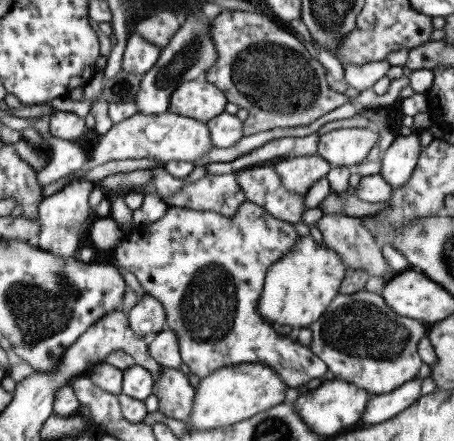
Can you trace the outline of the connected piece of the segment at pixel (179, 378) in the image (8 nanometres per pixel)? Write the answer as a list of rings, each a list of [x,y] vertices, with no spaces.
[[[160,367],[160,375],[153,384],[153,394],[158,399],[157,411],[187,425],[194,397],[194,388],[188,383],[187,376],[179,368]]]

